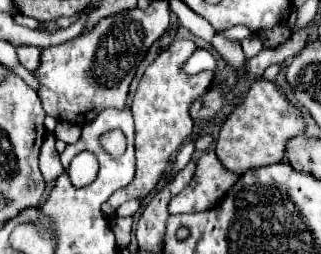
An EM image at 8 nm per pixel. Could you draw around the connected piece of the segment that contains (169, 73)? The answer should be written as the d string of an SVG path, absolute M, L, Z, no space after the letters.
M176 40L146 68L130 106L134 112L134 122L136 122L136 176L126 188L114 192L108 198L108 204L114 210L118 210L118 206L124 204L126 200L144 198L150 192L154 192L158 184L166 178L166 174L170 172L182 142L192 134L194 120L190 116L190 106L212 84L212 72L200 72L200 74L188 76L180 70L182 62L186 62L194 50L196 50L196 44L192 40Z

